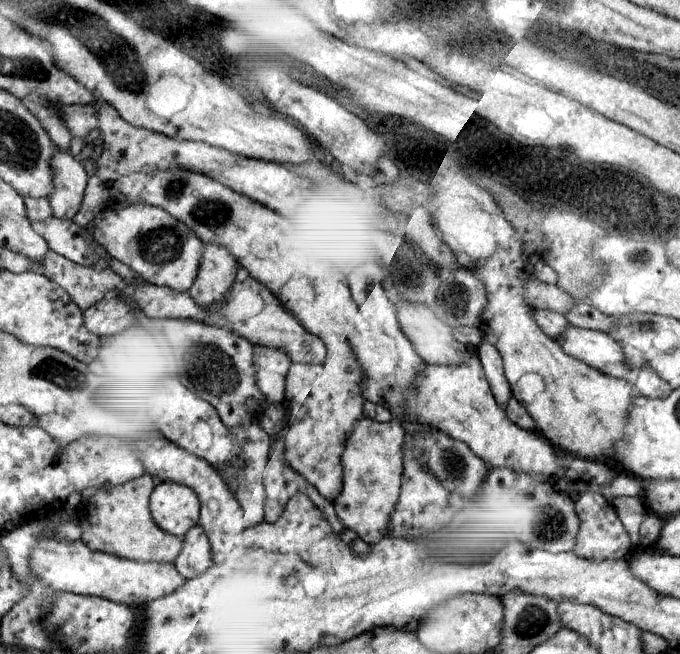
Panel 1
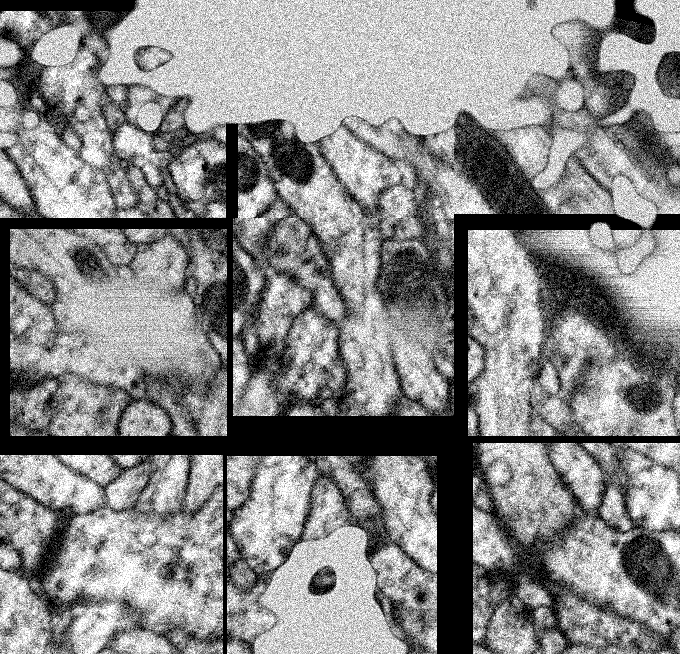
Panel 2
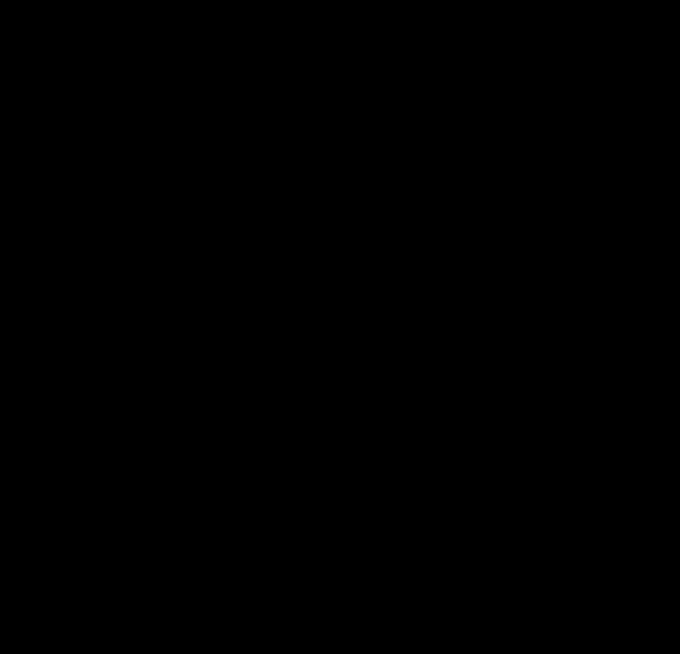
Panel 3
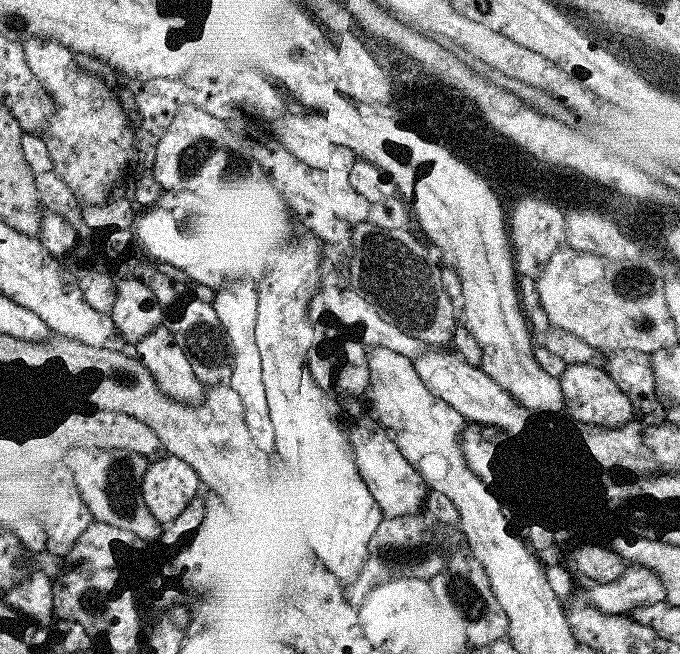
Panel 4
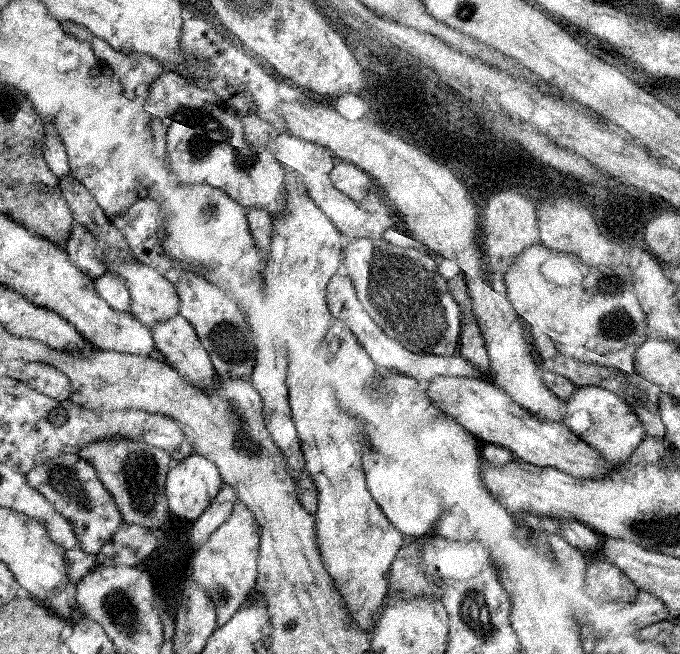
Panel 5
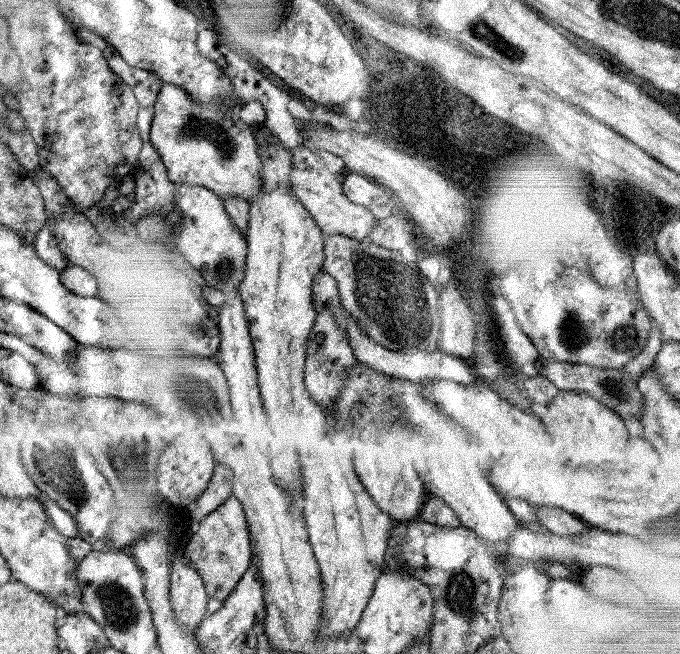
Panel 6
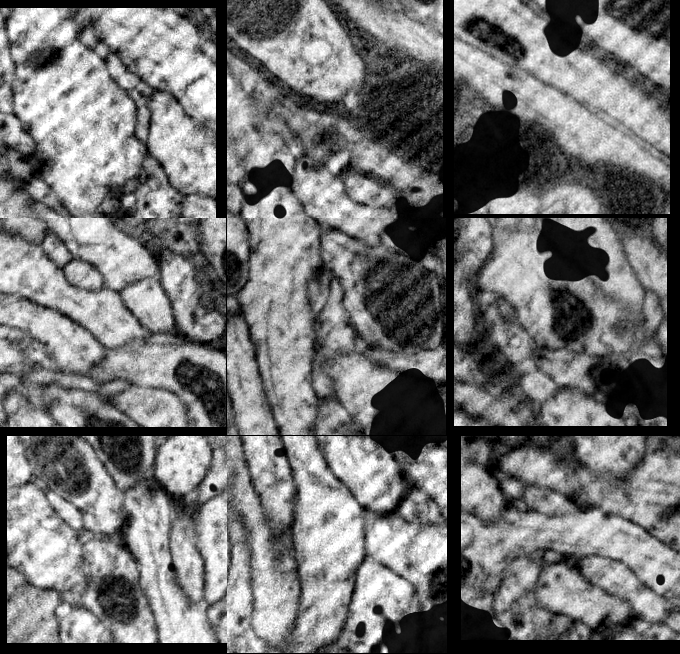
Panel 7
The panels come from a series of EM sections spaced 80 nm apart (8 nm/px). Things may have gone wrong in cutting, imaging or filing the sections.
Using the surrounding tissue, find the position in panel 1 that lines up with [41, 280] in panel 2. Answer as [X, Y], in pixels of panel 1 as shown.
[24, 407]

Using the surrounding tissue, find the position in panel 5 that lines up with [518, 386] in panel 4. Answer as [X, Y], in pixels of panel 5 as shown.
[525, 402]

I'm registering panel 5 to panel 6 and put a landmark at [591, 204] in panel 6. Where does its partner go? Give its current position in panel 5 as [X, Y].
[581, 191]

